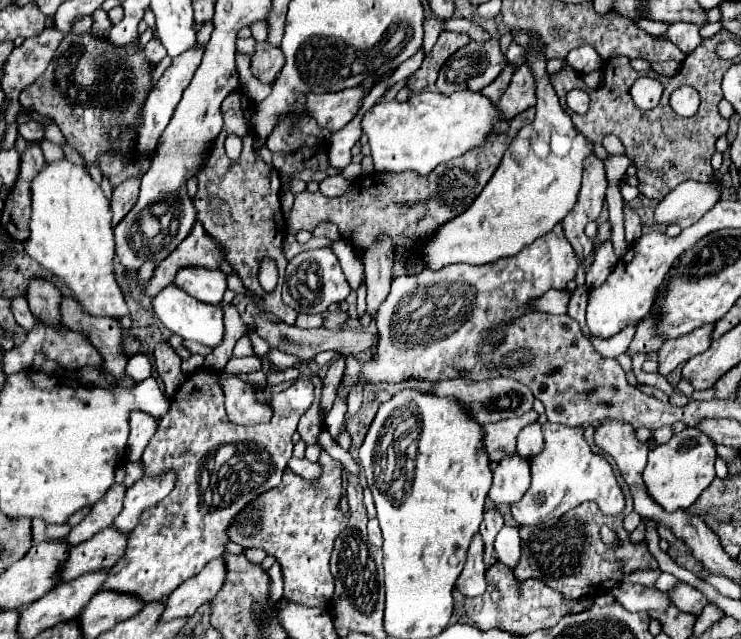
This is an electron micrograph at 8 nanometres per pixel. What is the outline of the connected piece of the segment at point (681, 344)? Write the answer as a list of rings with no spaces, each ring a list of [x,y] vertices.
[[[707,323],[707,327],[697,327],[677,339],[667,339],[659,351],[659,373],[669,375],[677,365],[707,351],[713,343],[713,329],[713,323]]]

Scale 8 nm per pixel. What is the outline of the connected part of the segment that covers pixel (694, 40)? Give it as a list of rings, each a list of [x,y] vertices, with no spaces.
[[[673,23],[669,27],[667,33],[663,33],[663,37],[673,39],[683,53],[691,53],[695,47],[699,47],[699,43],[703,43],[703,37],[699,35],[699,27],[693,23]]]

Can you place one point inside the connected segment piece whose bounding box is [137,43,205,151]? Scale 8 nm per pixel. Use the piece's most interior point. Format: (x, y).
(163, 99)

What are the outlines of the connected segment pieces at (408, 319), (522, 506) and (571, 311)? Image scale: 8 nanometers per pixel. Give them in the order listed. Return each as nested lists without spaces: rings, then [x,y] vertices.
[[[557,225],[543,237],[535,239],[531,245],[523,247],[513,257],[503,257],[493,263],[485,265],[467,265],[467,263],[455,263],[447,265],[441,271],[425,269],[419,275],[401,275],[393,279],[391,291],[387,301],[379,307],[375,315],[375,323],[379,329],[381,343],[377,347],[377,361],[369,361],[359,365],[359,361],[351,355],[347,355],[347,367],[345,367],[345,385],[347,391],[359,381],[403,381],[409,377],[423,377],[429,381],[437,379],[455,379],[459,377],[459,371],[465,369],[467,377],[471,379],[489,379],[497,377],[497,373],[479,361],[477,347],[481,341],[481,335],[485,335],[493,323],[501,323],[507,319],[515,319],[515,315],[523,315],[527,309],[529,299],[541,297],[547,289],[563,289],[569,281],[573,281],[577,271],[577,259],[573,255],[571,245],[567,243],[563,229]]]
[[[557,423],[543,425],[545,449],[531,459],[531,487],[527,495],[511,505],[513,517],[519,525],[537,525],[541,521],[561,517],[583,501],[595,501],[603,515],[619,515],[625,509],[623,491],[615,479],[609,461],[591,451],[583,437],[583,427],[563,427]]]
[[[582,287],[581,289],[576,289],[573,291],[567,310],[567,314],[579,323],[582,334],[586,338],[589,337],[589,335],[592,335],[587,327],[585,319],[588,294],[589,290],[587,287]]]

